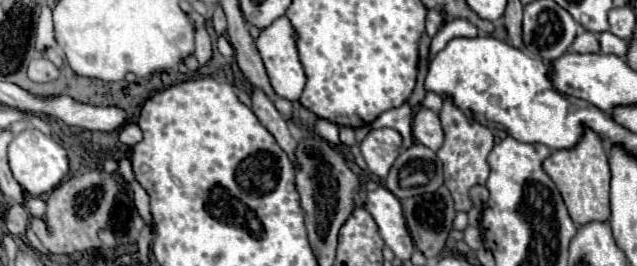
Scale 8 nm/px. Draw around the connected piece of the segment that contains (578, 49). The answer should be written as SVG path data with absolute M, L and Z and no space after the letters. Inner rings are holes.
M582 31L576 41L572 43L570 47L574 53L598 53L600 51L600 43L596 39L594 33L588 33L588 31Z

